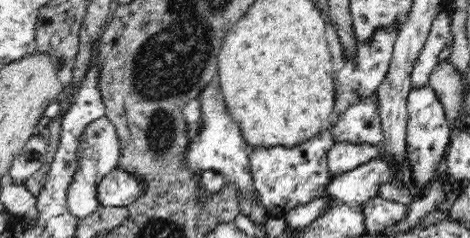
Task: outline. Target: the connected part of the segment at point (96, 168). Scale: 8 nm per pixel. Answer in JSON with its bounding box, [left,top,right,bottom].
[67,116,120,218]

